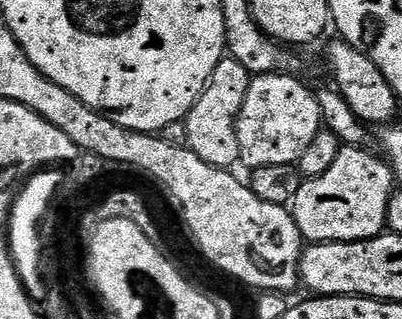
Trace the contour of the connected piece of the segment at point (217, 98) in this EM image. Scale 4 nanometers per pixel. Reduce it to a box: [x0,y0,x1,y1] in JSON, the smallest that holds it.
[184,57,252,168]

